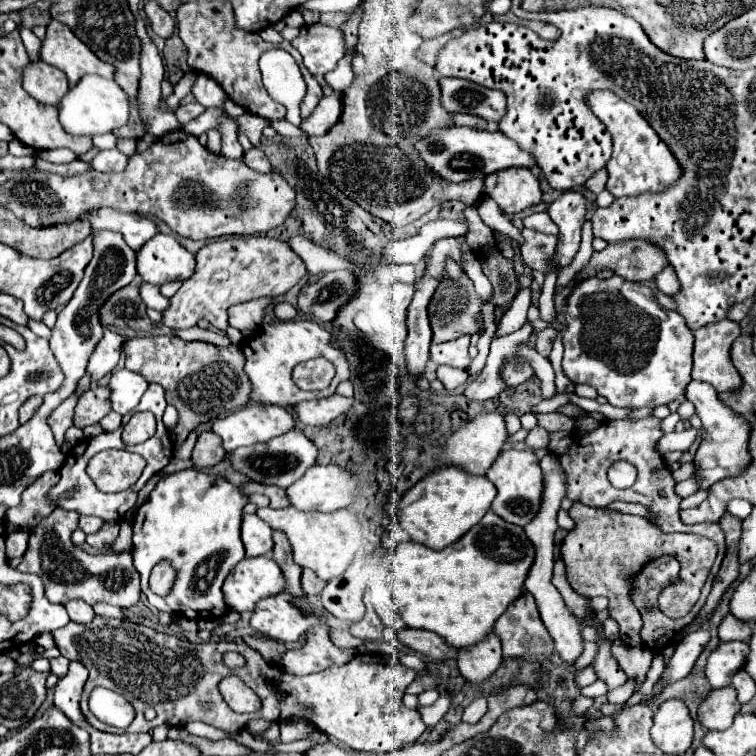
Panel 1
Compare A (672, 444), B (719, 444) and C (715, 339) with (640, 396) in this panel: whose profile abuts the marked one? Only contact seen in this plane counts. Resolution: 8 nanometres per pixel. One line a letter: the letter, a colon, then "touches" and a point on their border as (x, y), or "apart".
A: apart
B: touches (686, 387)
C: touches (692, 354)

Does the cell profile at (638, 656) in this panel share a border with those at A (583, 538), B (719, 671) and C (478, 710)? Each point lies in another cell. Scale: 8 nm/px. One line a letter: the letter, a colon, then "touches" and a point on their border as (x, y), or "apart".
A: touches (634, 646)
B: apart
C: apart

